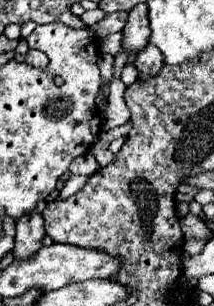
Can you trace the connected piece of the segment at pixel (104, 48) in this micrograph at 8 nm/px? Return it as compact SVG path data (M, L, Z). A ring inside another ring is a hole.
M121 33L107 35L107 37L101 41L101 53L107 53L107 55L117 55L119 51L121 51Z

